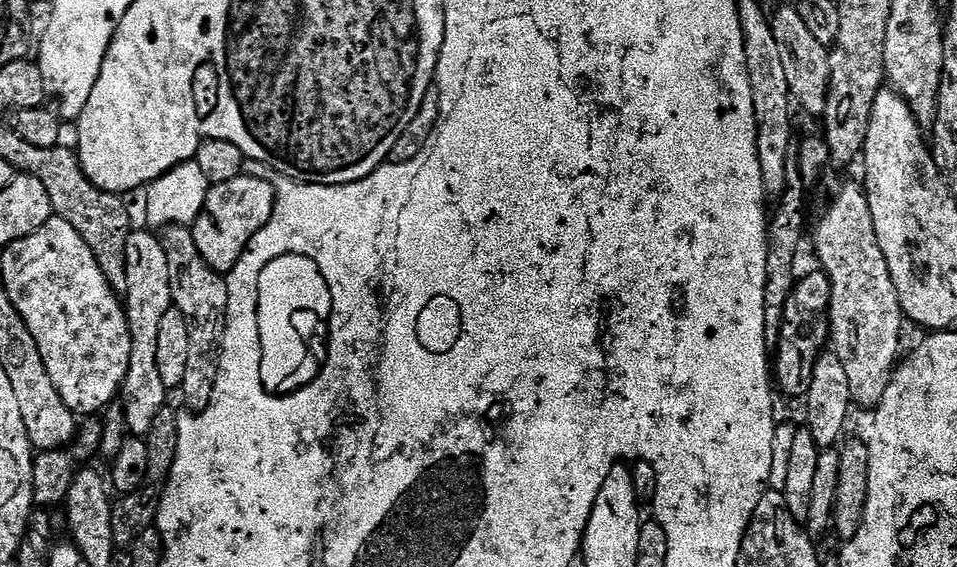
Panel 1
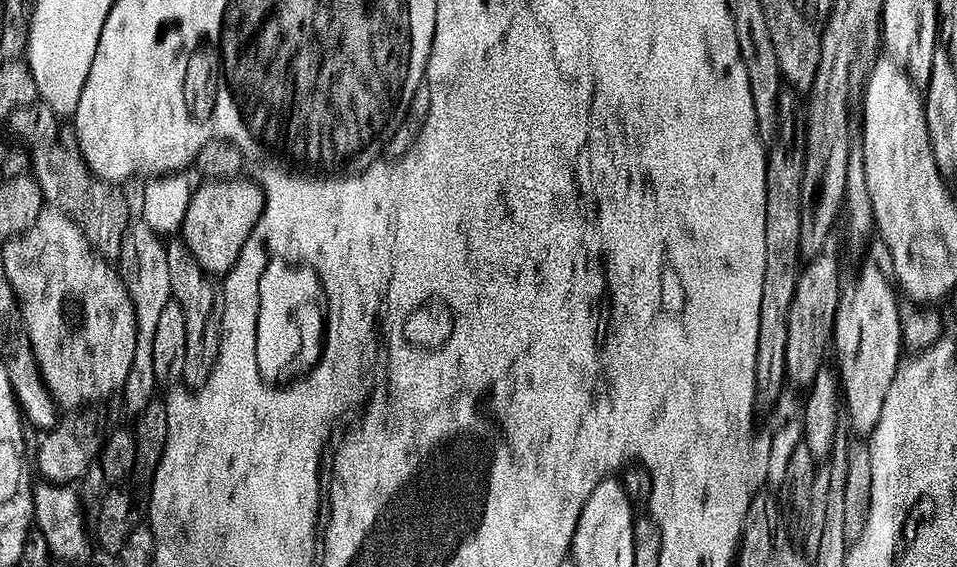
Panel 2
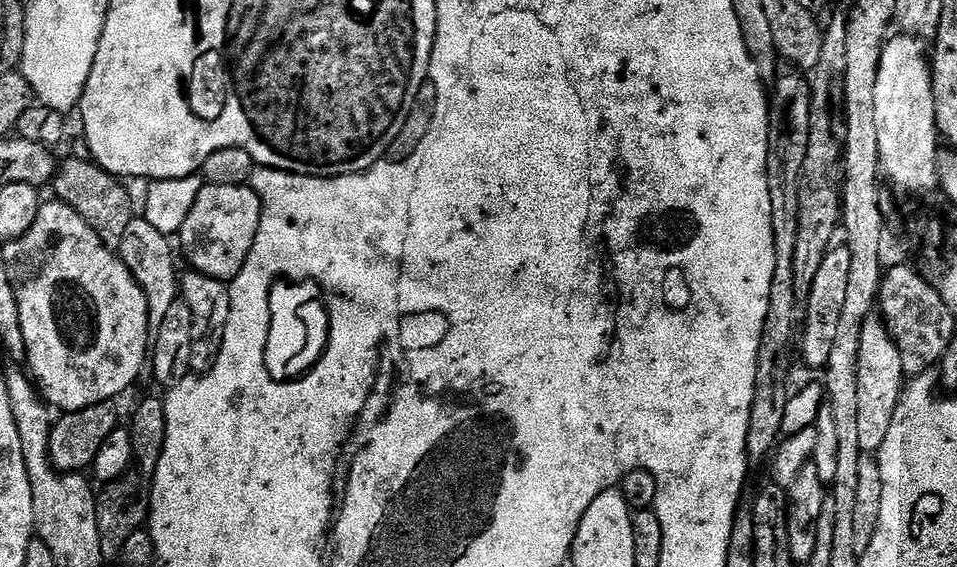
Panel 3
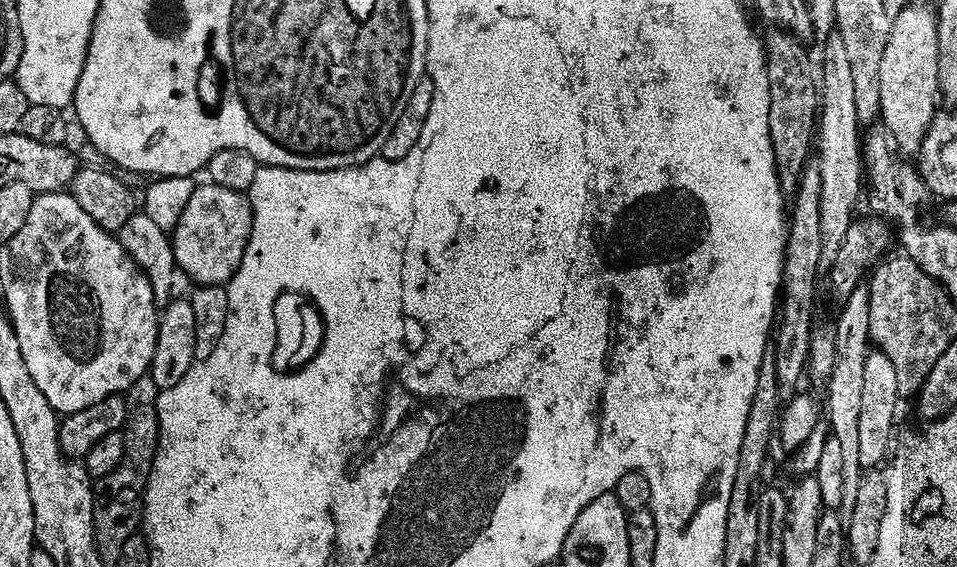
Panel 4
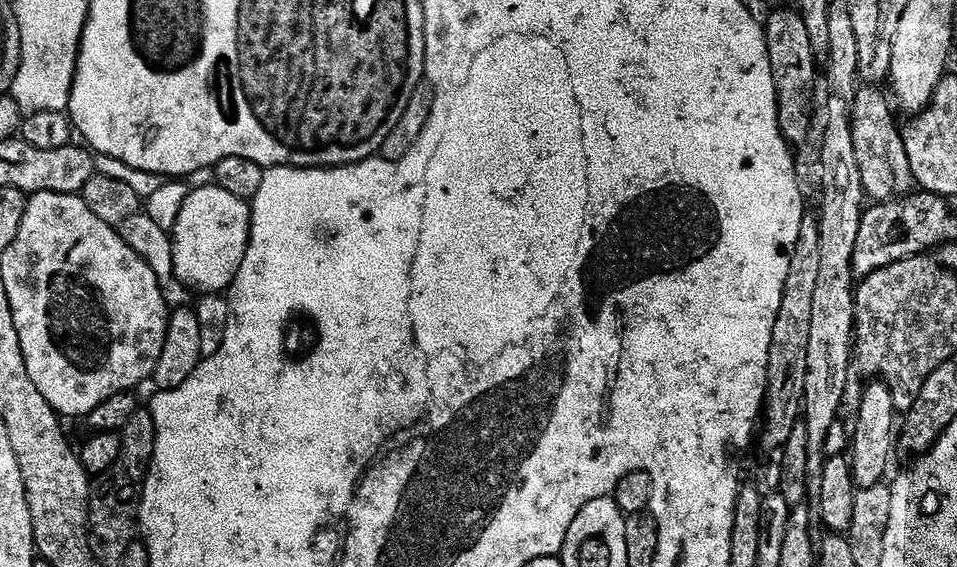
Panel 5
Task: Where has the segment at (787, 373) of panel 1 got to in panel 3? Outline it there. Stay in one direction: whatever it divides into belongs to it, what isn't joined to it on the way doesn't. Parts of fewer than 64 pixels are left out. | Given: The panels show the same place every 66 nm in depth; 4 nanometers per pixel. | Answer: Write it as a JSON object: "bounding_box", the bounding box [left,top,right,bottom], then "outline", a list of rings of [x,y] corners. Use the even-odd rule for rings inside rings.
{"bounding_box":[798,247,850,370],"outline":[[[833,247],[822,258],[822,266],[818,266],[818,274],[814,274],[814,282],[810,286],[806,299],[802,304],[802,314],[804,310],[804,329],[799,329],[798,344],[800,340],[800,356],[804,359],[804,364],[808,368],[823,370],[830,362],[830,350],[834,350],[834,338],[838,338],[838,322],[842,318],[842,306],[846,306],[846,286],[850,272],[850,254],[847,247]]]}

